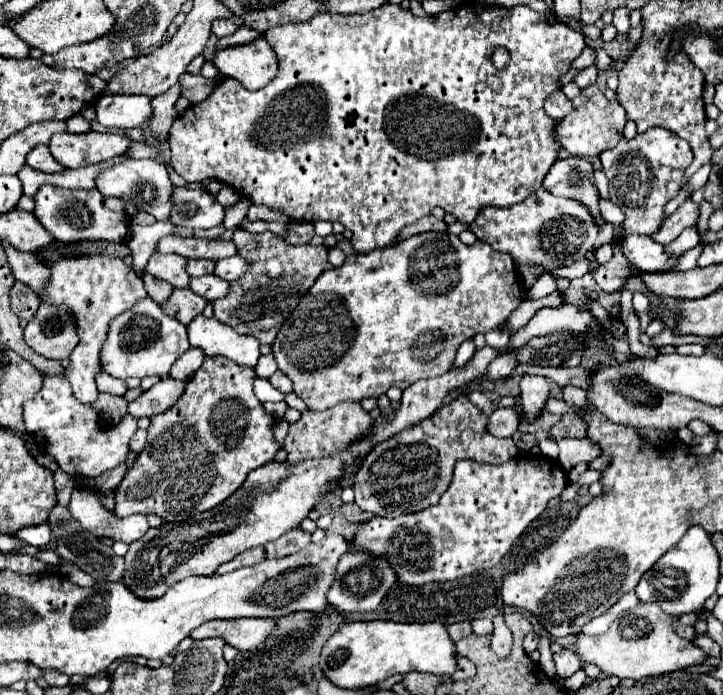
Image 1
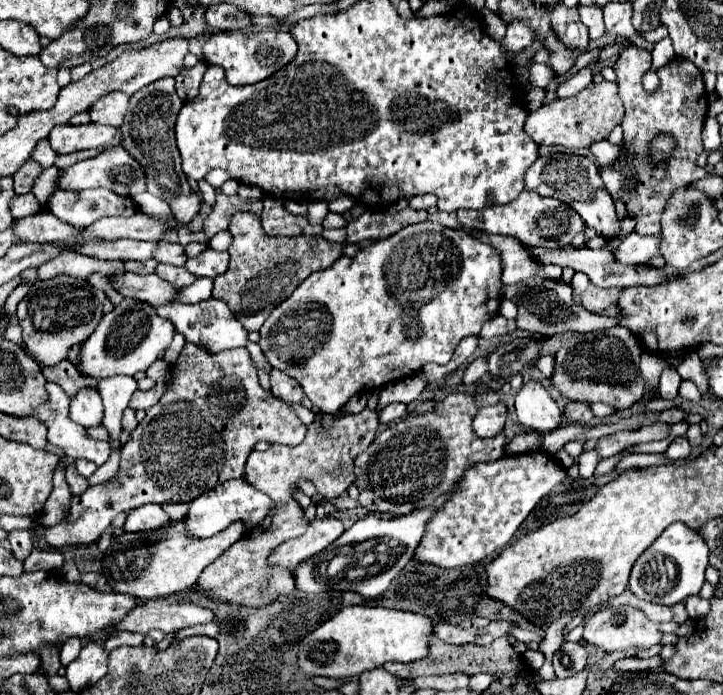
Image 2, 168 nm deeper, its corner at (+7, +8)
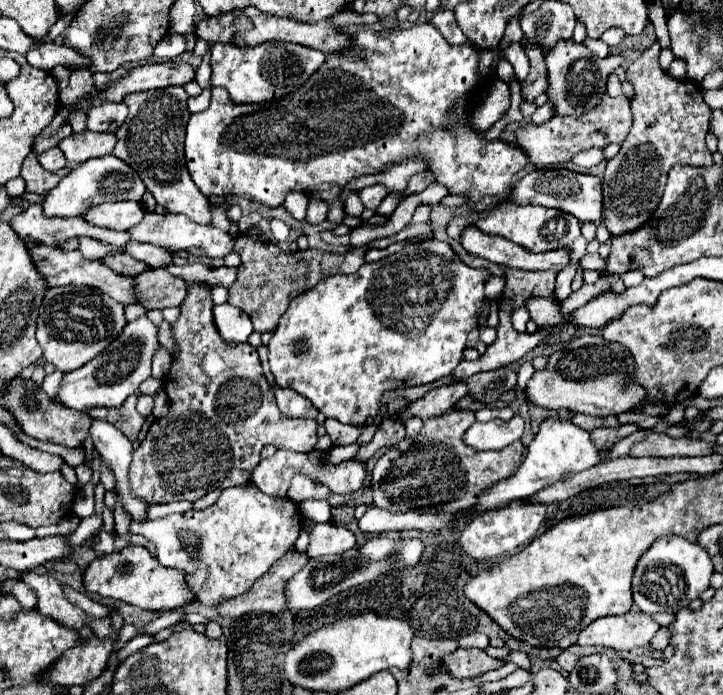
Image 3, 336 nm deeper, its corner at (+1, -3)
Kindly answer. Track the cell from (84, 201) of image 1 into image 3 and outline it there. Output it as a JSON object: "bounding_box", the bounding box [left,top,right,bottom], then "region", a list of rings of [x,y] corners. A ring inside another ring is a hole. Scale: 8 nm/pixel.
{"bounding_box":[81,202,145,230],"region":[[[103,202],[89,208],[81,218],[105,230],[127,230],[143,220],[145,210],[137,202]]]}

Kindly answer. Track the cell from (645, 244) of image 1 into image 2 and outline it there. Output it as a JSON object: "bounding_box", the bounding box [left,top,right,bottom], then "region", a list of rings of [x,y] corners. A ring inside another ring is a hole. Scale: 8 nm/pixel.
{"bounding_box":[525,153,621,239],"region":[[[555,153],[547,157],[539,157],[527,171],[525,171],[525,189],[535,191],[541,197],[555,197],[569,207],[573,207],[587,227],[593,227],[599,235],[605,233],[607,239],[619,233],[621,221],[615,215],[615,203],[603,189],[603,181],[599,175],[599,167],[589,157]]]}

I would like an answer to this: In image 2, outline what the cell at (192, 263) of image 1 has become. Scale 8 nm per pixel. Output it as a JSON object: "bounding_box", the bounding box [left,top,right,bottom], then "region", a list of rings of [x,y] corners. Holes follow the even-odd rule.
{"bounding_box":[153,241,185,265],"region":[[[159,241],[157,243],[157,253],[153,257],[159,263],[171,263],[171,265],[183,265],[185,263],[185,253],[179,243],[169,243],[169,241]]]}

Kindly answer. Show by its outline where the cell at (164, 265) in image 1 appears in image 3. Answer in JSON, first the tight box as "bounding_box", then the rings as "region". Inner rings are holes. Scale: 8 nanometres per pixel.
{"bounding_box":[77,238,125,262],"region":[[[79,238],[79,248],[77,248],[87,260],[97,260],[101,262],[105,256],[117,256],[117,254],[125,254],[125,248],[121,246],[113,246],[95,238]]]}

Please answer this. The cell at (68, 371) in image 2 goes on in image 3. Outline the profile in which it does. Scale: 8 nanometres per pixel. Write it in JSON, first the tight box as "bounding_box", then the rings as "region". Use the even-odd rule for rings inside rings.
{"bounding_box":[87,394,145,440],"region":[[[133,394],[119,408],[91,408],[91,410],[87,410],[87,414],[91,418],[101,418],[101,420],[111,422],[129,440],[137,440],[137,434],[139,434],[139,430],[141,430],[141,426],[145,422],[145,418],[141,418],[139,412],[135,410],[135,400],[137,400],[137,396]]]}

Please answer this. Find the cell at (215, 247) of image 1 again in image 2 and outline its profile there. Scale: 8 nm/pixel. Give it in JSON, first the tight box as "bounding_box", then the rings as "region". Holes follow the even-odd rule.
{"bounding_box":[209,231,231,251],"region":[[[219,231],[217,235],[213,235],[213,237],[209,239],[209,247],[215,249],[215,251],[227,251],[229,245],[231,245],[231,235],[229,235],[229,231]]]}

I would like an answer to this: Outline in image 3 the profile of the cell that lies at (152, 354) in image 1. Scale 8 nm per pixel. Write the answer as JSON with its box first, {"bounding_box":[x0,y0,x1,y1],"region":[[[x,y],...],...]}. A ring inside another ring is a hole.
{"bounding_box":[55,316,159,410],"region":[[[147,316],[127,322],[121,334],[99,356],[95,356],[95,360],[63,376],[55,400],[75,410],[87,410],[93,406],[107,406],[107,408],[121,406],[125,398],[131,396],[139,388],[139,384],[151,376],[151,362],[157,348],[159,348],[159,330]]]}

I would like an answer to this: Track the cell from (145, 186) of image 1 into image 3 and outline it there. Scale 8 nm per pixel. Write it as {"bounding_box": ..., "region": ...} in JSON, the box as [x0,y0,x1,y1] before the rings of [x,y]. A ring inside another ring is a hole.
{"bounding_box":[43,154,145,216],"region":[[[113,154],[87,160],[79,164],[69,176],[65,176],[45,198],[43,212],[47,216],[81,216],[87,208],[101,204],[101,202],[119,202],[119,200],[133,200],[141,202],[145,194],[145,184],[137,176],[137,172],[127,166],[123,160],[115,158]]]}

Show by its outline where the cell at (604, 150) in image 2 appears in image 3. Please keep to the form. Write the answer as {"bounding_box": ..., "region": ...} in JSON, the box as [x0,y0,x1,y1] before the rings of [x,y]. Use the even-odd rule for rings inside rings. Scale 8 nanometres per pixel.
{"bounding_box":[573,150,605,168],"region":[[[587,150],[573,156],[573,162],[583,168],[591,168],[591,166],[599,166],[599,162],[605,162],[605,154],[603,150]]]}

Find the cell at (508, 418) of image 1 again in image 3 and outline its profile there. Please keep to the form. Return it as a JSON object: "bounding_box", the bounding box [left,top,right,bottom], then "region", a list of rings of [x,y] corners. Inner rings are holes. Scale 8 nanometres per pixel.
{"bounding_box":[463,416,523,450],"region":[[[513,416],[511,420],[489,420],[475,422],[463,436],[465,444],[475,450],[501,450],[507,444],[519,440],[523,434],[523,418]]]}

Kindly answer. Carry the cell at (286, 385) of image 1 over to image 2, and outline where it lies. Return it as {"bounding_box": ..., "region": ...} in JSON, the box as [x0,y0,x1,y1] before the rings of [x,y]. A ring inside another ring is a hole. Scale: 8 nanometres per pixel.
{"bounding_box":[271,369,305,403],"region":[[[277,369],[271,371],[271,393],[285,403],[301,403],[305,397],[301,385],[293,377]]]}

